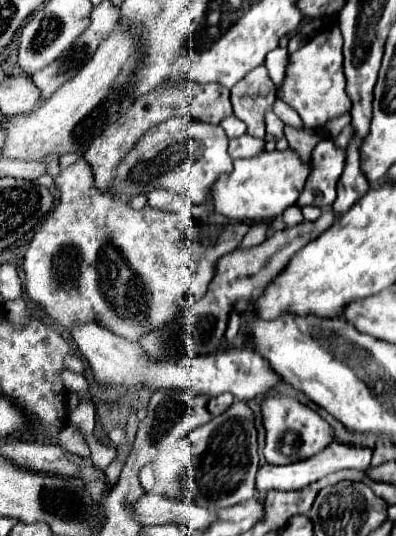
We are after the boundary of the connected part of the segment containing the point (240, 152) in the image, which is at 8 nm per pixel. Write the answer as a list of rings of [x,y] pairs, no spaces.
[[[240,136],[230,140],[230,148],[228,148],[230,156],[236,158],[252,158],[256,154],[264,152],[264,140],[262,138],[254,138],[254,136]]]

